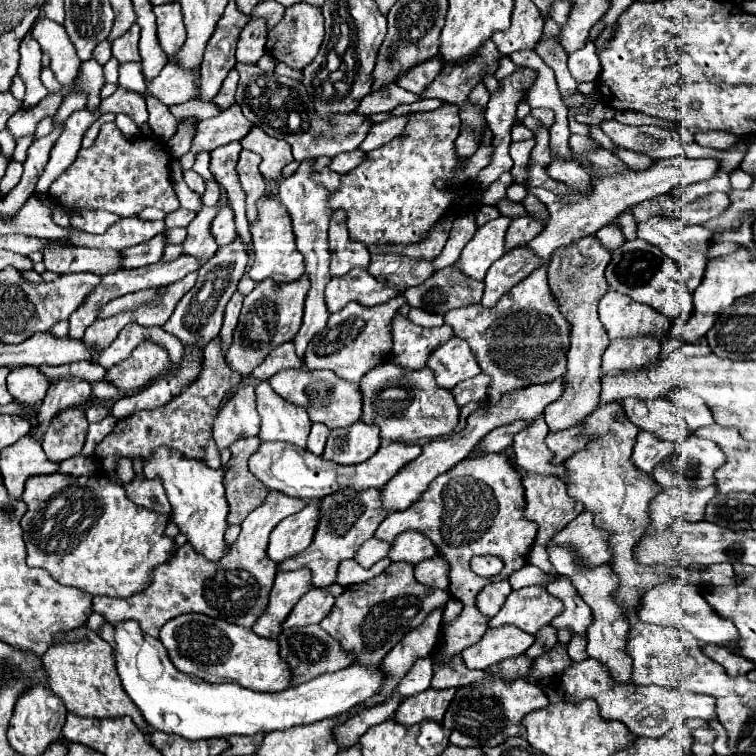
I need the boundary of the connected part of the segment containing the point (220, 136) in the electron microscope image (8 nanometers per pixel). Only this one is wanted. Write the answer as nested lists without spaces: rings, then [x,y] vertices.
[[[232,104],[228,110],[222,114],[210,118],[210,120],[200,120],[198,122],[198,134],[194,138],[194,144],[188,154],[180,158],[182,170],[190,170],[194,164],[194,156],[200,150],[214,150],[218,146],[224,146],[228,142],[242,140],[252,128],[252,122],[242,114],[242,108],[238,104]]]

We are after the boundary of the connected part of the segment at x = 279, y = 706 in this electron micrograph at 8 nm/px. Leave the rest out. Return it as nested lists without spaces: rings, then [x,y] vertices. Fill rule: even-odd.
[[[134,620],[116,624],[114,656],[122,686],[132,702],[142,710],[148,726],[160,732],[178,734],[186,740],[224,738],[232,734],[254,736],[258,732],[288,730],[294,726],[314,724],[366,702],[382,686],[380,666],[362,668],[358,664],[332,674],[322,674],[306,684],[274,694],[246,690],[234,682],[208,684],[200,678],[176,670],[162,642],[146,636]]]

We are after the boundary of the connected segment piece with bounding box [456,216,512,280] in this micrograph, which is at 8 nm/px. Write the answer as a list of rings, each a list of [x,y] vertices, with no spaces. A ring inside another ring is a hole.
[[[500,216],[484,226],[480,226],[474,234],[474,238],[464,246],[460,260],[458,260],[458,268],[476,280],[484,280],[486,270],[506,252],[506,244],[504,244],[504,234],[506,228],[510,226],[510,218],[508,216]]]

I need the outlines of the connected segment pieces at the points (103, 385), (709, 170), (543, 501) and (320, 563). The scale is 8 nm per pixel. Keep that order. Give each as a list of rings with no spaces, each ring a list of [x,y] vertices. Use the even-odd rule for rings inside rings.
[[[100,381],[92,385],[92,398],[99,400],[112,400],[112,398],[118,398],[120,396],[120,388],[112,386],[110,382]]]
[[[572,134],[568,144],[570,144],[570,150],[574,152],[574,158],[578,158],[578,162],[588,166],[588,170],[594,176],[592,176],[590,188],[586,192],[576,192],[576,190],[570,188],[568,194],[554,194],[552,190],[546,190],[546,188],[528,188],[550,212],[546,228],[534,240],[528,242],[528,246],[542,258],[542,266],[546,266],[550,262],[550,252],[554,252],[554,248],[560,248],[562,244],[570,244],[570,242],[578,240],[578,236],[588,236],[588,234],[598,232],[600,228],[604,228],[606,224],[616,220],[630,206],[634,206],[642,200],[666,194],[676,186],[686,186],[686,184],[694,184],[694,182],[700,182],[700,180],[708,180],[718,170],[718,160],[714,160],[714,158],[692,160],[692,158],[682,156],[682,158],[658,160],[646,170],[632,170],[632,168],[624,166],[622,172],[608,174],[606,170],[598,168],[588,158],[588,152],[600,148],[600,144],[592,136]]]
[[[524,472],[522,486],[524,486],[524,500],[526,500],[524,518],[540,526],[536,536],[536,544],[540,546],[546,546],[554,534],[558,534],[570,520],[574,520],[584,510],[584,506],[566,492],[566,484],[558,476],[542,476],[536,472]]]
[[[342,488],[342,492],[334,492],[330,496],[324,496],[320,500],[320,520],[314,534],[312,544],[306,548],[306,552],[294,556],[294,560],[286,560],[286,564],[280,564],[280,570],[298,570],[298,568],[310,568],[312,570],[312,584],[314,586],[328,586],[336,582],[338,564],[346,558],[354,558],[354,554],[360,550],[360,546],[374,538],[376,528],[380,522],[392,514],[382,506],[382,490],[378,488],[366,488],[362,492],[354,488]]]

